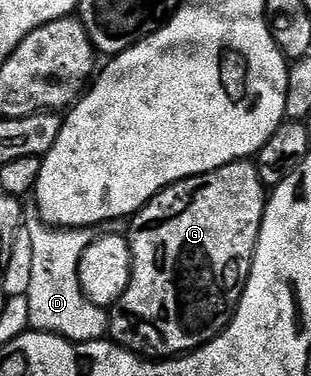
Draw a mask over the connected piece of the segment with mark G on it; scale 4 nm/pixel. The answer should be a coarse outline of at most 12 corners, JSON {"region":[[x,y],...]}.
{"region":[[250,160],[129,219],[109,337],[147,360],[211,342],[252,268]]}

